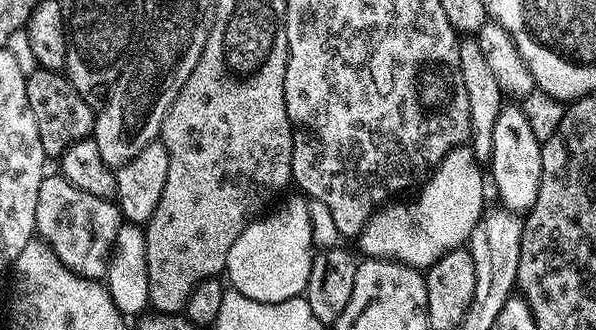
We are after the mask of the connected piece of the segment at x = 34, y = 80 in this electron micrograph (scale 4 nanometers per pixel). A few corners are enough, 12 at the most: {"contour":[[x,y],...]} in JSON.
{"contour":[[62,71],[26,73],[43,153],[88,139],[96,109]]}

